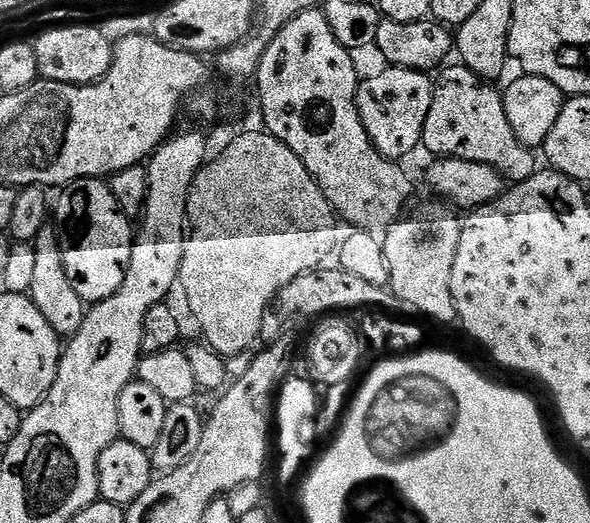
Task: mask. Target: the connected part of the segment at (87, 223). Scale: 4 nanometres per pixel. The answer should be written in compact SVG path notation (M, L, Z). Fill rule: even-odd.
M100 177L72 181L60 193L61 198L55 201L55 225L59 230L67 279L71 279L71 287L75 287L79 299L87 303L111 299L123 284L123 275L127 275L131 263L135 236L131 218L119 207L115 195Z

